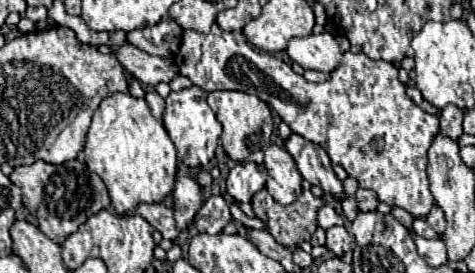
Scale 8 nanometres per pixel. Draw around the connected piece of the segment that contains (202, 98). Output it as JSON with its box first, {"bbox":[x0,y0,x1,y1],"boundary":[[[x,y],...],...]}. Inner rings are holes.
{"bbox":[162,85,222,167],"boundary":[[[196,85],[182,89],[178,93],[170,93],[166,97],[166,111],[162,125],[166,127],[172,143],[176,145],[178,151],[178,161],[186,167],[202,167],[206,165],[216,151],[220,133],[222,133],[222,123],[218,121],[216,113],[208,105],[208,93]]]}

